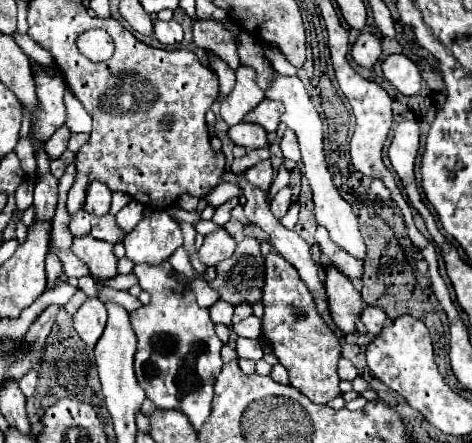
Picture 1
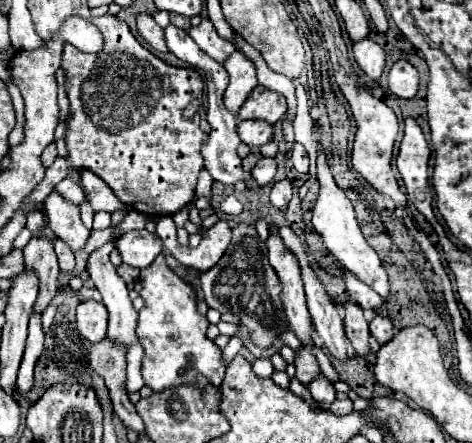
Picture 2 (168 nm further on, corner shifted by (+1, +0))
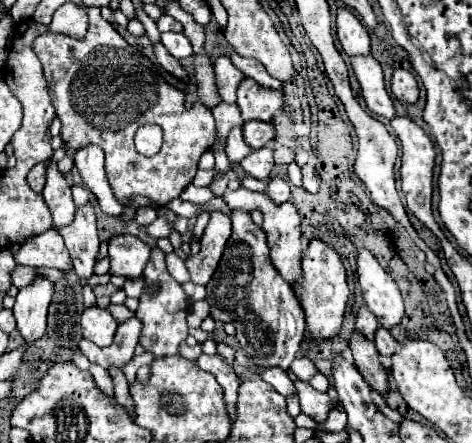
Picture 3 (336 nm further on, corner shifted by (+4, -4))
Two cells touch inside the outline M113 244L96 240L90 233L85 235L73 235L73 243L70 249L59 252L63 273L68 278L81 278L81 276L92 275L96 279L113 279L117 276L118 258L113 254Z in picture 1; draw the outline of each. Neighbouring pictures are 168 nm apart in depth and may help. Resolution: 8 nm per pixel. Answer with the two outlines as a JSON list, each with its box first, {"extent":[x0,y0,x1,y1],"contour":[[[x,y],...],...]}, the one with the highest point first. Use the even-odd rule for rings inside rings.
[{"extent":[70,233,118,279],"contour":[[[90,233],[73,235],[70,250],[80,258],[96,279],[113,279],[117,276],[118,258],[113,254],[113,244],[96,240]]]},{"extent":[59,249,90,278],"contour":[[[64,249],[59,252],[60,262],[63,273],[68,278],[81,278],[90,274],[89,267],[70,249]]]}]

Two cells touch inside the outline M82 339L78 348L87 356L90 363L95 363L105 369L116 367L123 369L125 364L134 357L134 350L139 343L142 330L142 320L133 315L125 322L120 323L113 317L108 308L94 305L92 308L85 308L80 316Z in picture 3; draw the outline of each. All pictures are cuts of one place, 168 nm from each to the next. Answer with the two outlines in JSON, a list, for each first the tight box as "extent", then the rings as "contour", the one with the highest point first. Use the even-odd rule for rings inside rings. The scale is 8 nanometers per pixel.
[{"extent":[79,305,120,347],"contour":[[[98,305],[83,309],[79,323],[82,337],[100,347],[107,347],[113,343],[120,324],[108,308]]]},{"extent":[78,314,142,369],"contour":[[[135,314],[119,324],[110,346],[100,347],[82,337],[78,348],[87,356],[90,363],[95,363],[105,369],[110,369],[110,367],[123,369],[125,364],[134,357],[141,330],[142,320]]]}]

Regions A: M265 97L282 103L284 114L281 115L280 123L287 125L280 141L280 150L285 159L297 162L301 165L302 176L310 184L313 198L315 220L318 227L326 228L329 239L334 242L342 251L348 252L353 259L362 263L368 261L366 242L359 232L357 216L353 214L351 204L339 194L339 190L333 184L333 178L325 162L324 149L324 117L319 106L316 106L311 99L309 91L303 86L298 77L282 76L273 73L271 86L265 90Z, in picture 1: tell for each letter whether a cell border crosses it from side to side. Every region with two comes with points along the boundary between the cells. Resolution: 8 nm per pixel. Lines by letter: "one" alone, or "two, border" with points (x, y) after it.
A: two, border (288, 129), (296, 136), (301, 157), (300, 164)

